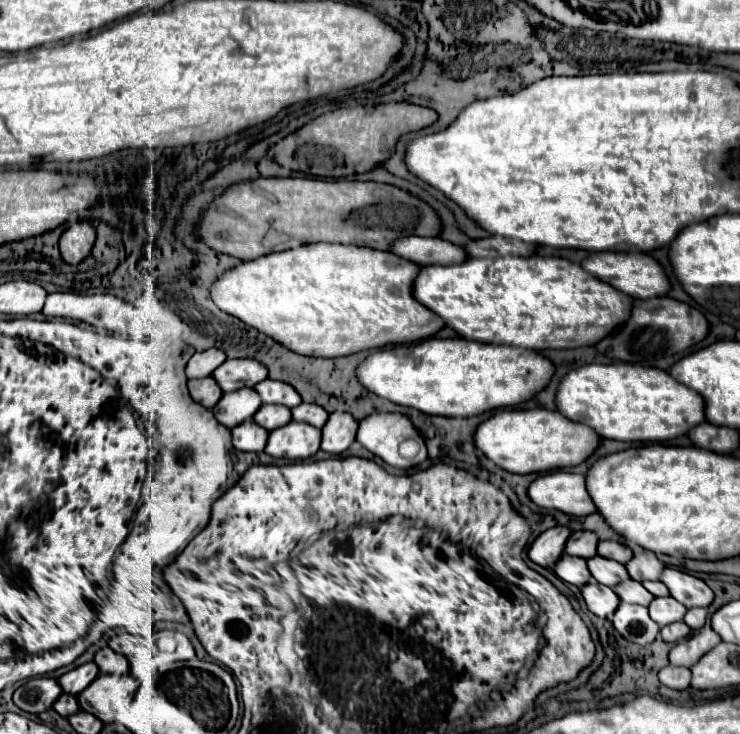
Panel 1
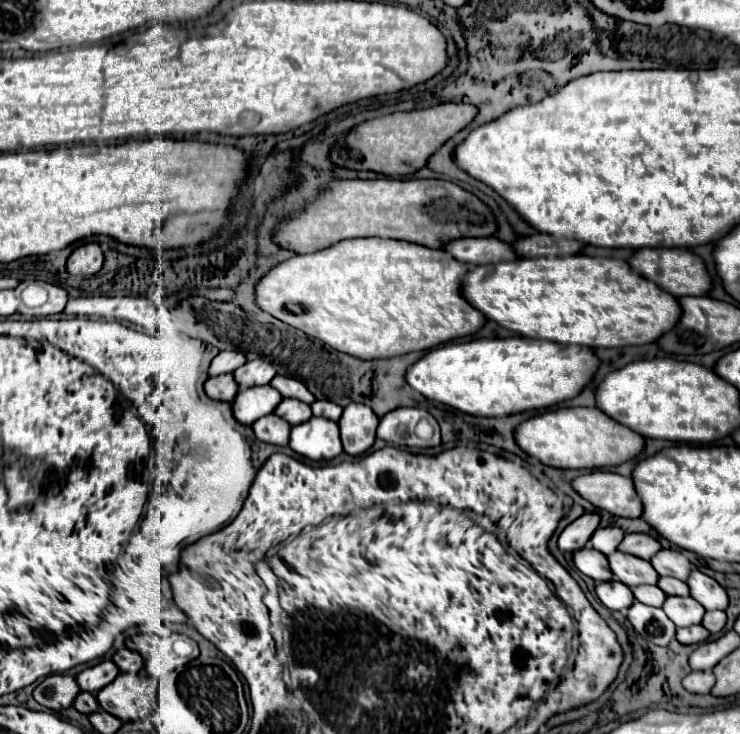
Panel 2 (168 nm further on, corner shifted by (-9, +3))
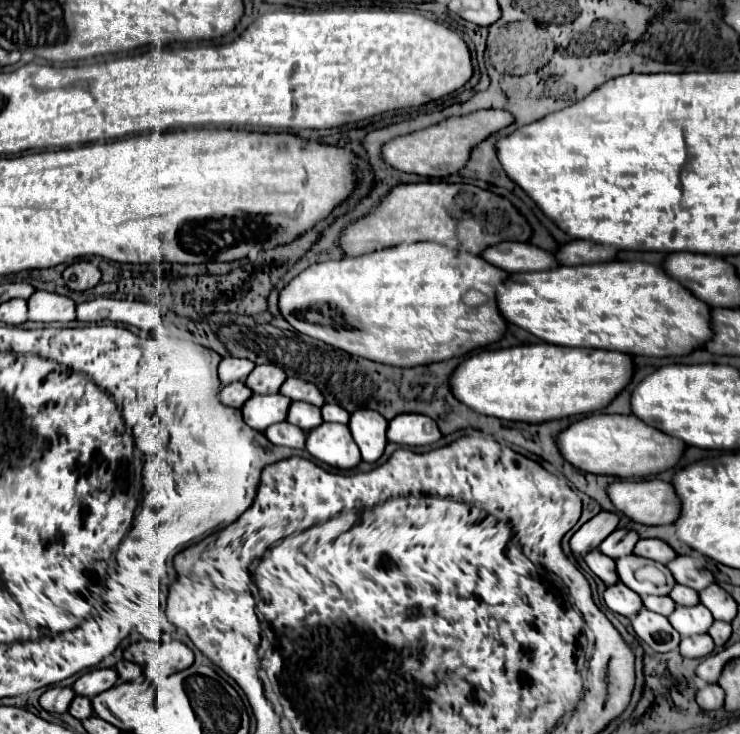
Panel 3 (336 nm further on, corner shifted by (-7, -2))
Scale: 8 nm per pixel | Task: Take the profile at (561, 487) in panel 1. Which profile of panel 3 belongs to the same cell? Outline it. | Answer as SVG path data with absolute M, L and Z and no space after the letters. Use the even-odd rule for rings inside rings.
M649 479L649 481L617 481L609 485L609 497L617 511L627 515L629 519L643 525L673 525L673 519L681 515L681 503L675 495L671 483Z

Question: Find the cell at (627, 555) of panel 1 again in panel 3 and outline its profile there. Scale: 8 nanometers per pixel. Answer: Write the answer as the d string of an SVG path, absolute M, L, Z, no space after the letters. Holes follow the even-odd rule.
M639 539L639 543L635 545L635 555L643 555L647 559L659 561L659 563L669 563L671 559L677 557L677 553L661 539Z

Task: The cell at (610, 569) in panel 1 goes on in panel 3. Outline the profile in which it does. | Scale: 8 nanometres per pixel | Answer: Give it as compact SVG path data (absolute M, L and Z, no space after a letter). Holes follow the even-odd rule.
M627 555L617 559L617 573L619 579L639 593L641 597L645 595L669 595L671 589L675 587L675 579L671 577L669 569L665 567L665 575L656 568L655 561L637 557L637 555Z

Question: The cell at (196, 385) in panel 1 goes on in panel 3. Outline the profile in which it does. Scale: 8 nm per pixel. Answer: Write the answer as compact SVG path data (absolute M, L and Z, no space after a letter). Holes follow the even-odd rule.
M237 381L237 383L225 385L225 387L221 389L221 393L219 393L219 399L221 399L221 403L227 405L227 407L241 409L241 407L245 405L245 401L247 401L251 395L253 395L253 391L251 391L245 383Z

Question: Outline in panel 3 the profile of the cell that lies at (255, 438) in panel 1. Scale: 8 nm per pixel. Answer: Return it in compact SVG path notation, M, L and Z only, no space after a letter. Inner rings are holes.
M287 421L283 423L275 423L265 431L267 439L275 445L283 445L283 447L293 447L293 449L305 449L305 439L307 433Z

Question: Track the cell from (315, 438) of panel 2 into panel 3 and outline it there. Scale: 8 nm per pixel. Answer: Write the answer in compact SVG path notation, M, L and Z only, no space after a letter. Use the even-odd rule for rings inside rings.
M321 423L309 431L307 451L315 459L339 469L351 469L361 463L359 447L349 427L341 423Z

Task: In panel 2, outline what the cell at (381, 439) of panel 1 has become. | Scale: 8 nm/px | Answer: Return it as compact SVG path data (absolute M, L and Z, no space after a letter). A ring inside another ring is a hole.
M397 408L397 410L391 410L389 414L385 414L379 420L377 438L385 440L389 444L395 444L395 446L409 446L409 448L429 448L429 446L441 444L441 440L439 440L439 426L435 422L435 418L427 410L423 410L423 408ZM421 418L427 418L431 422L431 426L435 428L433 440L429 440L429 442L419 440L413 434L415 424Z

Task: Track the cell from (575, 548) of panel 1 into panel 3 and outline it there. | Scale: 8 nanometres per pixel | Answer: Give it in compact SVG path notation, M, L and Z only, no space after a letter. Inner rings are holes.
M615 529L599 545L599 551L605 553L605 555L609 555L609 557L613 557L613 559L619 559L619 557L625 557L625 555L631 555L637 541L639 541L637 531L631 531L631 529Z

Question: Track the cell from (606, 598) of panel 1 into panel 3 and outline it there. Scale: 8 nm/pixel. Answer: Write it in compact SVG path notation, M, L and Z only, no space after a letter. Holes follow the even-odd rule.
M615 583L613 587L607 587L603 597L605 597L605 603L611 611L615 611L619 615L625 615L629 619L633 619L643 607L641 597L635 591L627 589L623 583Z

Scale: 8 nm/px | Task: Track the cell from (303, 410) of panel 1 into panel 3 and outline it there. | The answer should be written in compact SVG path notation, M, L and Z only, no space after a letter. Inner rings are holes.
M323 405L321 407L321 413L323 413L323 419L325 421L335 421L335 423L349 423L349 413L339 407L339 405Z

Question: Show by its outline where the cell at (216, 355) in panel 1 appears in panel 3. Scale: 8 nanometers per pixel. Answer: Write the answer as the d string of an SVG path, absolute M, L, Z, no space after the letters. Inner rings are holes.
M223 357L219 363L219 379L223 385L235 383L235 381L245 381L247 375L255 369L255 365L249 359L239 359L239 357Z

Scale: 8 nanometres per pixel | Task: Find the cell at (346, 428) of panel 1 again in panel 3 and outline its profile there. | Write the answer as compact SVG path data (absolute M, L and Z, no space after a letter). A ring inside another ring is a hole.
M359 409L351 415L349 421L349 429L353 433L355 443L361 449L363 461L373 463L377 461L387 445L387 419L383 415L379 415L377 411L369 411L369 409Z

